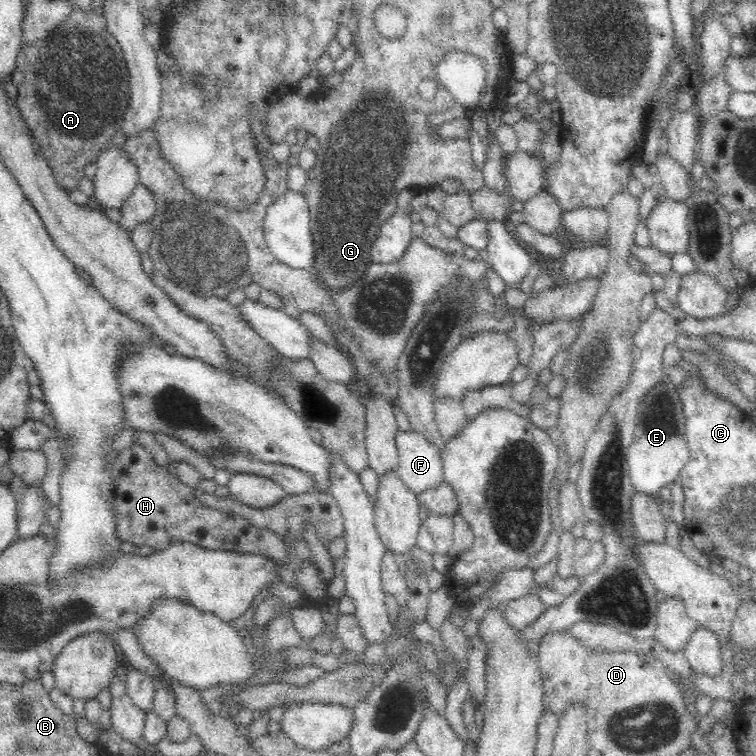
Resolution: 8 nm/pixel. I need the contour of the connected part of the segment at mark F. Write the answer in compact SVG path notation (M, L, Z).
M416 432L396 433L397 473L414 494L443 481L443 460L437 448Z

